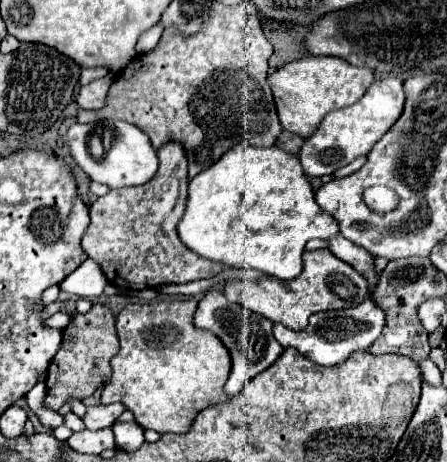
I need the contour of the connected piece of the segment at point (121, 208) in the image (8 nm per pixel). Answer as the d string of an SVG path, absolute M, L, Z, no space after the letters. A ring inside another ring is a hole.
M168 142L158 150L160 158L160 168L154 180L142 184L142 186L132 186L132 188L120 188L120 190L110 190L106 196L98 198L90 206L90 226L86 228L82 236L82 248L84 252L100 262L102 272L106 274L108 282L126 290L144 290L146 288L156 288L162 284L186 284L192 280L200 278L212 278L226 270L226 264L206 260L186 248L178 236L178 222L184 216L186 210L186 200L188 200L188 160L182 142Z

